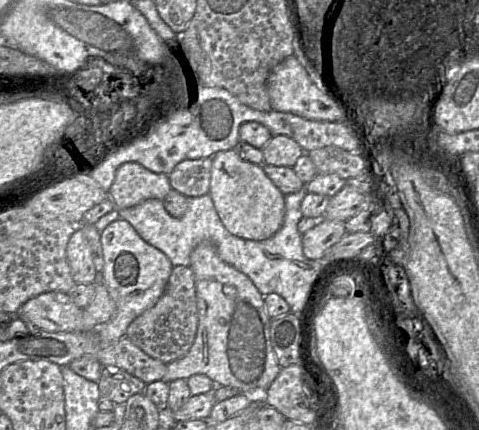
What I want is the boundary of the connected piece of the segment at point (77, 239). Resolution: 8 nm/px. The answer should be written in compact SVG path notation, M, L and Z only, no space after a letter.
M81 226L76 227L69 239L67 260L73 279L77 284L94 283L97 271L93 262L91 247Z

